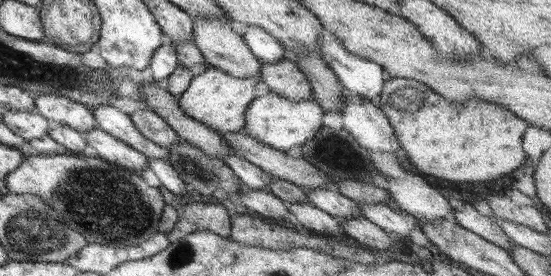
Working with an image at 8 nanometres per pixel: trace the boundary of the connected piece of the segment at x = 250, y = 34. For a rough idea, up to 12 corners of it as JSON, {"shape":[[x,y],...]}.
{"shape":[[247,26],[243,38],[261,63],[284,59],[284,46],[266,30]]}

